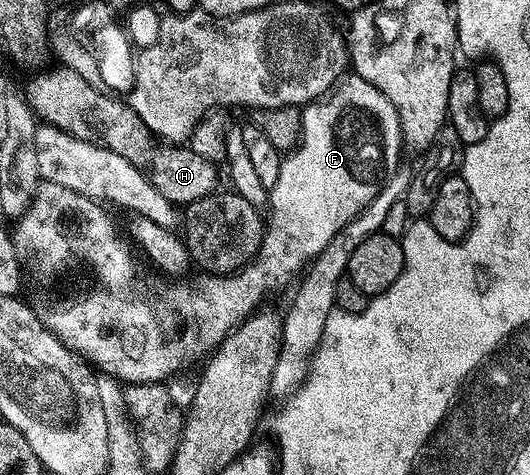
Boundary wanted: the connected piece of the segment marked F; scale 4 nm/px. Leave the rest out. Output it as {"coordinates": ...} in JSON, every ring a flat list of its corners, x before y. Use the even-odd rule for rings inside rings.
{"coordinates":[[356,76,346,77,336,89,326,94,324,98,308,103,301,110,301,140,296,149,282,157,281,167,279,168,279,180,275,180,275,184,268,191,267,207,269,206,269,218,267,214,265,236,261,240,261,248,256,259,236,274,228,276,201,276,198,282,193,282,190,286,173,286,170,288,169,294,157,294,154,298,145,298,144,292,141,291,141,286,137,283,137,266,133,263,133,258,129,255,128,248,121,243,121,238,117,235,117,230,113,227,113,222,109,219,108,212,104,210,106,207,100,201,83,196,79,192,71,192,71,188,63,188,63,184,45,182,37,187,35,197,35,210,37,208,37,246,23,246,23,244,17,246,17,263,21,266,23,282,27,290,29,286,27,301,32,306,33,311,37,313,37,319,60,340,61,345,72,350,73,353,81,355,86,363,92,364,102,375,112,375,125,384,135,382,164,383,166,380,169,380,165,378,171,377,184,362,189,362,196,356,197,338,203,345,209,346,208,348,216,347,225,339,225,335,230,330,236,330,250,314,254,313,262,305,260,302,265,290,273,290,276,286,285,286,294,277,293,282,309,266,310,262,323,252,323,248,327,247,331,238,352,218,356,217,365,206,371,204,373,198,384,188,386,179,398,168,399,163,402,161,400,160,401,154,403,155,401,125,391,100,387,100,387,96,383,96,383,92,379,88,375,88,373,83]]}

